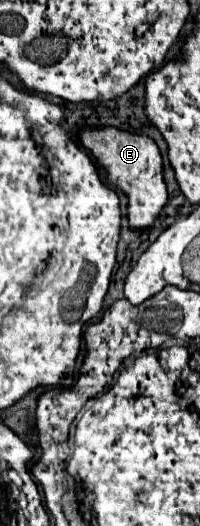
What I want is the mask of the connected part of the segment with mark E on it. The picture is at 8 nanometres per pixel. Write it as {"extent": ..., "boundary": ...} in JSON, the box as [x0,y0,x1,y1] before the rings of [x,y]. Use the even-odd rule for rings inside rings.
{"extent":[77,126,169,232],"boundary":[[[83,126],[77,132],[77,138],[81,146],[87,148],[93,158],[105,168],[109,184],[113,184],[127,196],[127,222],[131,230],[143,232],[151,228],[169,200],[167,184],[163,178],[163,158],[159,154],[157,144],[147,134],[135,134],[113,126]]]}

